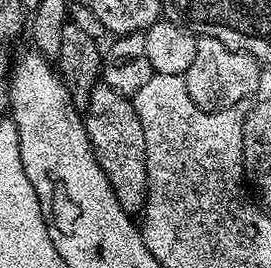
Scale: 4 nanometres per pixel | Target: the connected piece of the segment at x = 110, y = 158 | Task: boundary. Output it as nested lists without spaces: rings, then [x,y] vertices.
[[[99,82],[91,90],[89,107],[84,109],[83,119],[95,158],[103,174],[107,174],[107,182],[111,182],[111,190],[115,190],[119,206],[123,206],[127,213],[140,213],[145,207],[149,179],[145,161],[143,122],[139,122],[139,114],[132,99],[124,96],[119,90],[111,90],[111,86]]]

